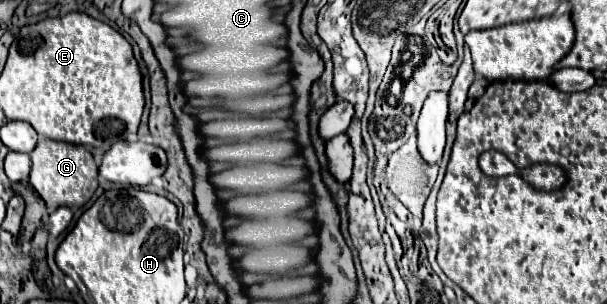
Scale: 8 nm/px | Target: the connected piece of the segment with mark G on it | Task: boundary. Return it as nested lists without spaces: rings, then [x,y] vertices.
[[[41,138],[31,152],[31,162],[31,186],[45,200],[49,212],[59,206],[83,206],[97,190],[97,164],[85,146]]]

